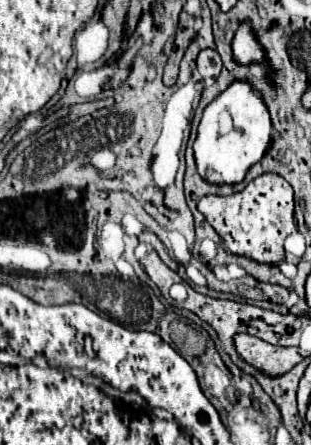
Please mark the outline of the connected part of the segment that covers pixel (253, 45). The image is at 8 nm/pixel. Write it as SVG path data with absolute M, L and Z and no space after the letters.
M242 23L240 29L236 31L234 41L232 41L232 53L234 53L234 59L242 65L246 65L246 63L266 65L264 51L262 51L260 43L256 41L256 37L254 37L248 23Z

